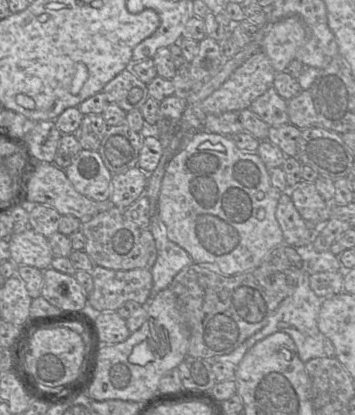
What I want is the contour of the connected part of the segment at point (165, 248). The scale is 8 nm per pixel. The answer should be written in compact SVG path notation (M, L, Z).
M152 216L149 230L157 250L156 261L150 269L153 278L151 289L151 298L153 298L161 290L168 288L173 278L182 269L191 265L193 260L184 249L168 239L158 216Z

